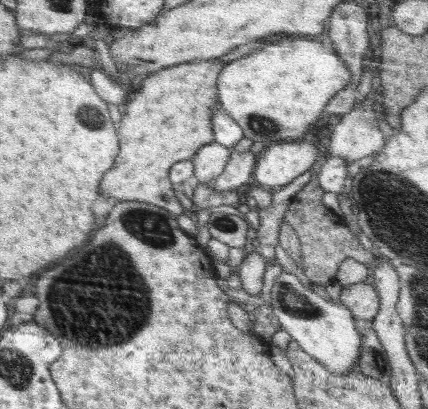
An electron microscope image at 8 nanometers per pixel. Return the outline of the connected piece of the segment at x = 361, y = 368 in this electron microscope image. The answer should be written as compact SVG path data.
M371 327L360 333L362 343L357 370L363 376L374 378L389 387L393 372L385 348L380 345L379 337Z

